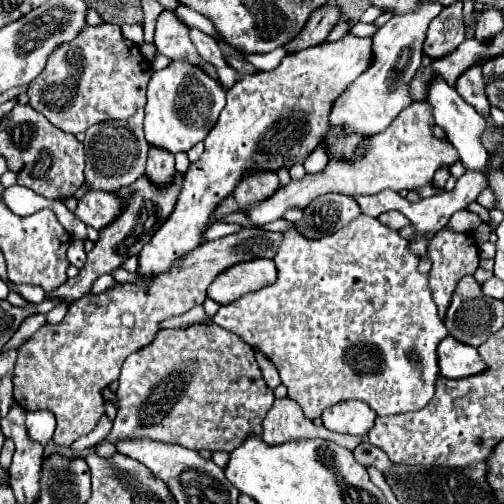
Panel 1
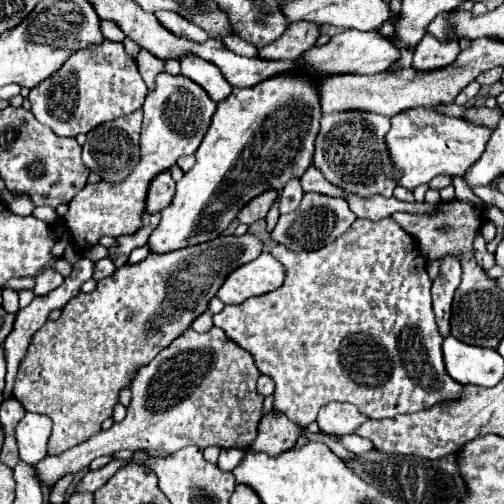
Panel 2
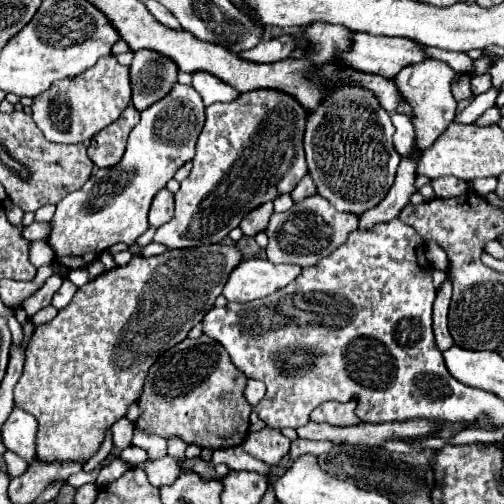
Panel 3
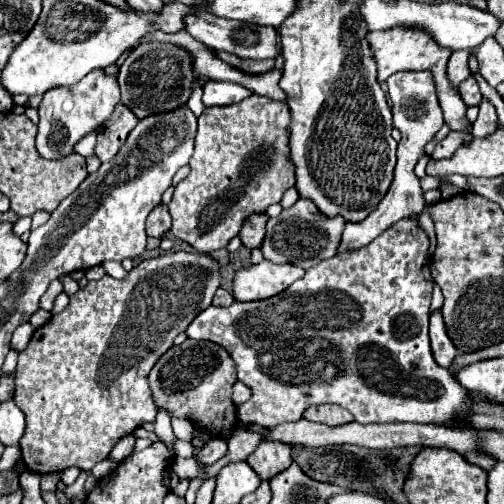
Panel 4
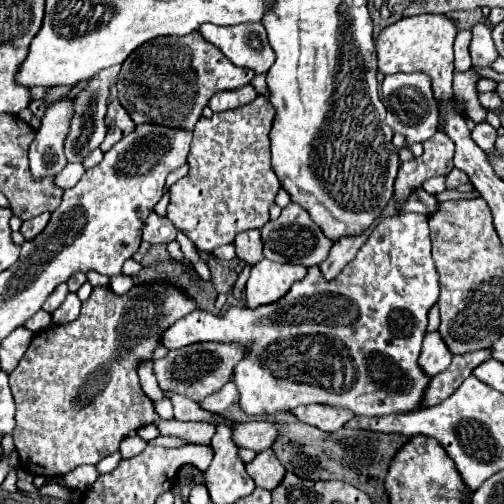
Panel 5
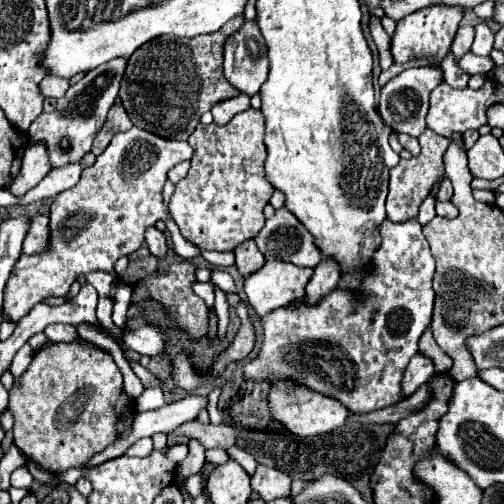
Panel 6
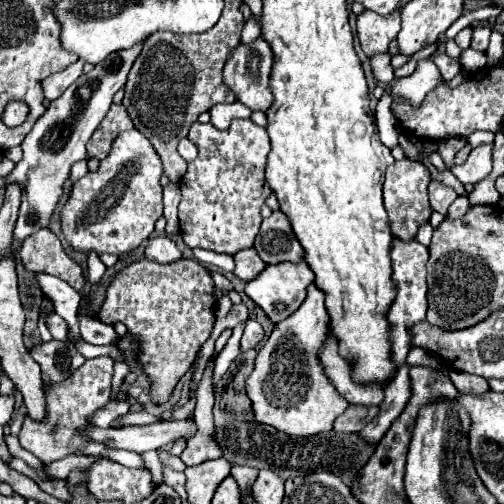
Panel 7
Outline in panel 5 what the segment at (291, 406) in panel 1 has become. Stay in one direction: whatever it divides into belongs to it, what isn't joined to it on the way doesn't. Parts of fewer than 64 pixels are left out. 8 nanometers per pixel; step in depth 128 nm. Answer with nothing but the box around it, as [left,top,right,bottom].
[246,448,286,492]

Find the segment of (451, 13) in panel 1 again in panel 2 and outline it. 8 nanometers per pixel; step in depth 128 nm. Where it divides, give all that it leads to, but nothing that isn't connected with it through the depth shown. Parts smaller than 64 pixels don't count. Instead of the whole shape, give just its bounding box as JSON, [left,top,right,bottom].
[412,36,460,72]

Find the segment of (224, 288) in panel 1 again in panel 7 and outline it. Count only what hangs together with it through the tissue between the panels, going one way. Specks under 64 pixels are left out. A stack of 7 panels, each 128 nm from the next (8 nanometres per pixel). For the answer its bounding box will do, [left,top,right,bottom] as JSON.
[246,262,314,322]

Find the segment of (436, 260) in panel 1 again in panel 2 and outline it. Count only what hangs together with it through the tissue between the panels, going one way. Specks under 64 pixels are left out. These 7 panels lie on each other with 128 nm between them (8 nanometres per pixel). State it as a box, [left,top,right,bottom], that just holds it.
[432,256,460,336]

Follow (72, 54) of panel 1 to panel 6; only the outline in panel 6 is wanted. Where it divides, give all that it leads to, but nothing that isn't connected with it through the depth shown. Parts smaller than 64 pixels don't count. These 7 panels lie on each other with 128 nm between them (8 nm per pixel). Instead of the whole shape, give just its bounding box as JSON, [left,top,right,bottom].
[8,144,50,196]

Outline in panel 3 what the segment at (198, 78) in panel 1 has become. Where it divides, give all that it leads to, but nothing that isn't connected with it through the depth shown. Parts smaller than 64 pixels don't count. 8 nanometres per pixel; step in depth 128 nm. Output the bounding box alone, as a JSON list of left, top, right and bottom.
[46,84,204,270]

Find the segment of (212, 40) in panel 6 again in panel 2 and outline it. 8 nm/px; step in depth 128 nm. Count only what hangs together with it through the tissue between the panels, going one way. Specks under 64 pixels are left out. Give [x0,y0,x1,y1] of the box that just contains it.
[136,24,318,92]

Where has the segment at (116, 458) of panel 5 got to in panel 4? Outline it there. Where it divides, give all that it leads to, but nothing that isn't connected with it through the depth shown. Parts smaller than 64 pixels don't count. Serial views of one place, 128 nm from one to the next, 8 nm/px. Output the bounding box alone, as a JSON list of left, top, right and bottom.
[91,458,117,480]

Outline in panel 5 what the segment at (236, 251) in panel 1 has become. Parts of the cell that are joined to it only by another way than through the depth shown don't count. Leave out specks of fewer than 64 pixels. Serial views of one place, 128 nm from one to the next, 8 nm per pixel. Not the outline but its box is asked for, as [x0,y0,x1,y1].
[10,282,214,476]

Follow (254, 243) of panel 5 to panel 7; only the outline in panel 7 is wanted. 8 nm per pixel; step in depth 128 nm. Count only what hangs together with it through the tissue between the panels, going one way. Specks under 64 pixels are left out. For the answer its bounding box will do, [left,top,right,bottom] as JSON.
[234,248,266,282]

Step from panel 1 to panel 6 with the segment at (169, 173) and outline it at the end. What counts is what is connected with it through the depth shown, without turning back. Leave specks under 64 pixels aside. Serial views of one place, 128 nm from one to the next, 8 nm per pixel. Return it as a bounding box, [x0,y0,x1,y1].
[146,228,168,258]

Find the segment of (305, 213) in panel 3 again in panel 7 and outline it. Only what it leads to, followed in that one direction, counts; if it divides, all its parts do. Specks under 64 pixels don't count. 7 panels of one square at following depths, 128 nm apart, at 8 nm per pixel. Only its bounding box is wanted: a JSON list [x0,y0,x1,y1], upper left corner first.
[254,210,304,264]

